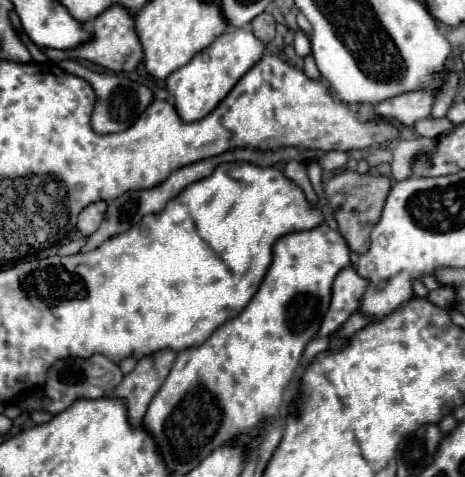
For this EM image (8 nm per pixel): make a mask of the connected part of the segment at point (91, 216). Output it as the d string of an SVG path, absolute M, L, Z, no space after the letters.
M95 201L91 205L87 205L81 215L79 215L79 221L77 221L77 229L81 235L91 235L95 233L95 229L101 225L103 221L103 215L105 215L105 209L107 209L107 203L105 201Z

